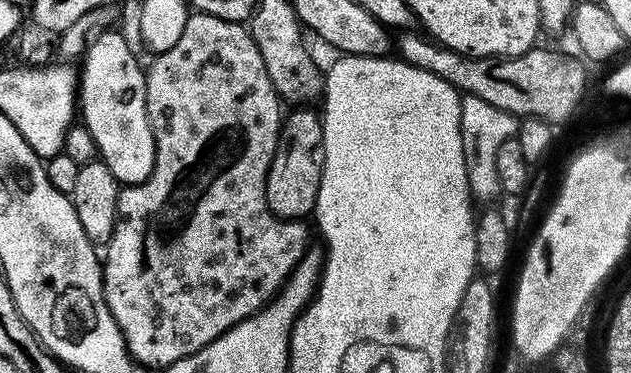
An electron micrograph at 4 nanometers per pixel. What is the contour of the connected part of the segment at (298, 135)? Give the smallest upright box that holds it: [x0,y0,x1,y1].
[267,107,323,221]

